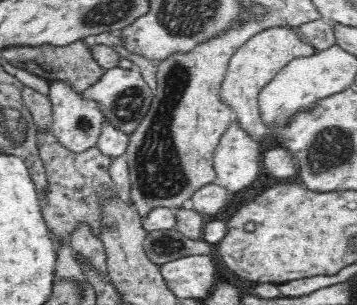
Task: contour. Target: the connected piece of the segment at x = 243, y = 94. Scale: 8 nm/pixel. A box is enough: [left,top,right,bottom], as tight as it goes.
[220,27,316,142]

